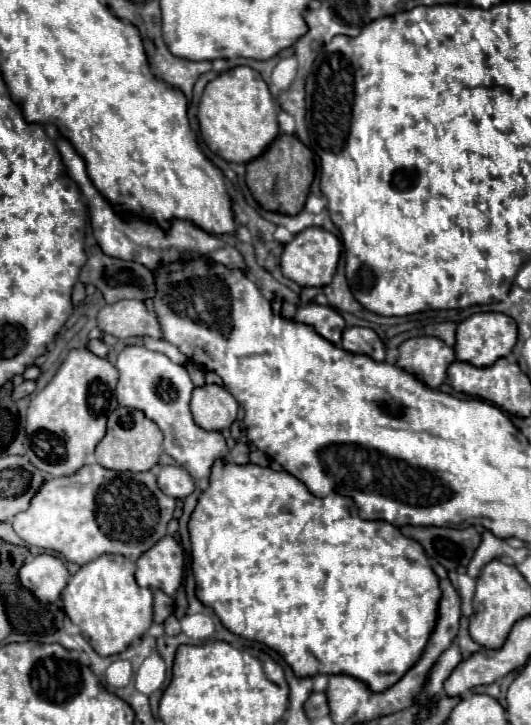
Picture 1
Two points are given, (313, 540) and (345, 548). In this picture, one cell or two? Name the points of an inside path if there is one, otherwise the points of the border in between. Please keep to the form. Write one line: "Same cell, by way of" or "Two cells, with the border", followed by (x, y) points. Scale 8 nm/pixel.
Same cell, by way of (319, 548)

